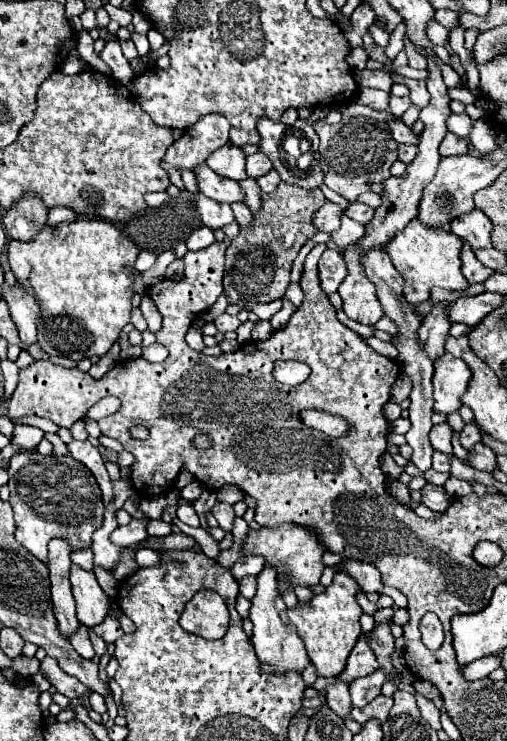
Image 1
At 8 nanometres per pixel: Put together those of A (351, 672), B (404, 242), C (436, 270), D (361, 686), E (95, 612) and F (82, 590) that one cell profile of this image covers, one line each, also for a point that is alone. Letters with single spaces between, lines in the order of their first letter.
A
B C
D
E F

